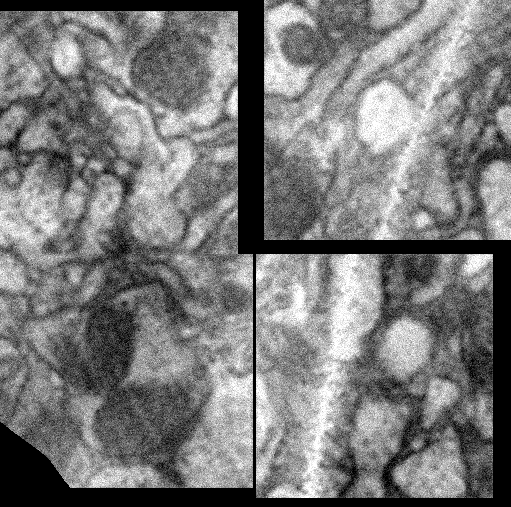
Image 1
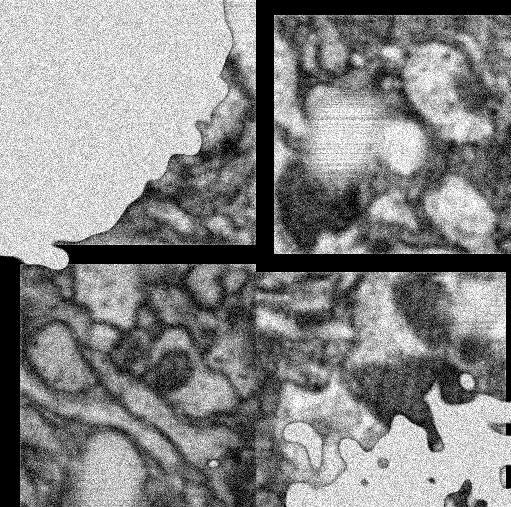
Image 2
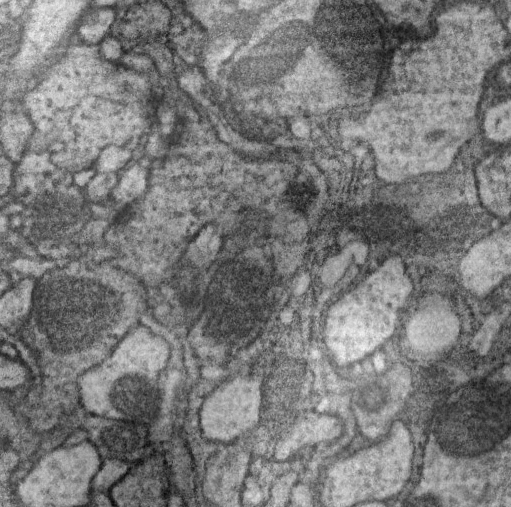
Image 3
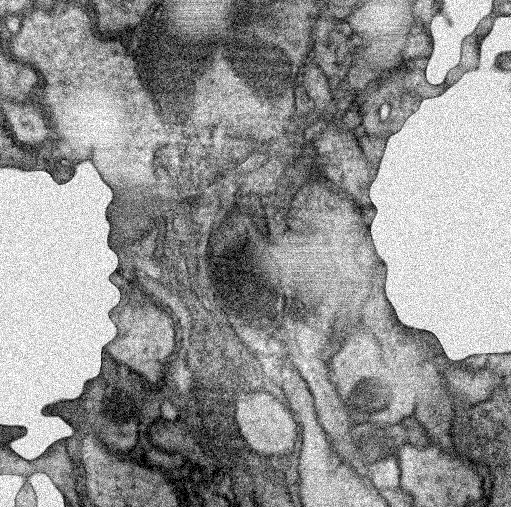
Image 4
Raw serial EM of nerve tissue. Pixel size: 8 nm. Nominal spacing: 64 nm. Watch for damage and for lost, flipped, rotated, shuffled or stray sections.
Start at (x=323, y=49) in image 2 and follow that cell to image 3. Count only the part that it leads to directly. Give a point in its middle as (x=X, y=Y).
(x=311, y=428)

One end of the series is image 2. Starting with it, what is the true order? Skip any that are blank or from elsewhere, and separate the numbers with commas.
2, 4, 1, 3

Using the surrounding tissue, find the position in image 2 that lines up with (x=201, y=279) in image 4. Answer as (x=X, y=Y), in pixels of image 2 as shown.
(x=507, y=32)

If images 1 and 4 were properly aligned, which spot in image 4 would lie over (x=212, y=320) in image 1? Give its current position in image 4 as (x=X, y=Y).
(x=216, y=157)

